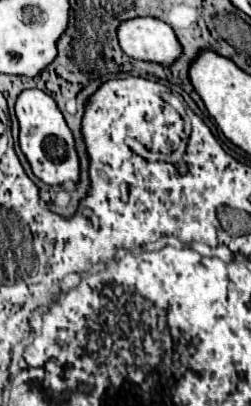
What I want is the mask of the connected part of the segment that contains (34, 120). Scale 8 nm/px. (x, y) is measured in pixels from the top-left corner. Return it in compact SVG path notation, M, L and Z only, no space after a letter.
M40 89L24 91L16 101L16 117L20 121L20 149L32 165L38 179L48 185L64 185L80 181L80 159L74 135L64 121L56 101Z

